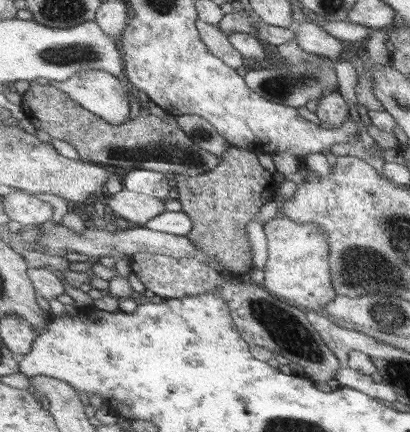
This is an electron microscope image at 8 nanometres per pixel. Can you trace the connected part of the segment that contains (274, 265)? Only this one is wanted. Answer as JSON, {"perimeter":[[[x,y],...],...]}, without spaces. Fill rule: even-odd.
{"perimeter":[[[285,217],[269,218],[263,230],[269,244],[269,260],[261,268],[263,289],[302,310],[323,313],[325,306],[338,297],[331,277],[329,235],[314,224],[298,224]]]}

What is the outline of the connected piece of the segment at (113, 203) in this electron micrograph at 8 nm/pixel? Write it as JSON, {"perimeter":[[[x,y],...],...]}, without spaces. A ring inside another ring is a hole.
{"perimeter":[[[123,189],[117,194],[111,194],[105,204],[108,204],[115,212],[116,217],[124,218],[126,221],[137,223],[140,226],[145,226],[150,220],[167,210],[164,199],[127,189]]]}

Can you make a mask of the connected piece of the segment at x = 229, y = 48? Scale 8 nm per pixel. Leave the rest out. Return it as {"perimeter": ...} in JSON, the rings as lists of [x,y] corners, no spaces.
{"perimeter":[[[201,18],[197,22],[197,26],[203,42],[206,43],[213,54],[218,55],[229,66],[241,69],[244,56],[233,46],[227,34],[219,28],[205,23],[205,20]]]}

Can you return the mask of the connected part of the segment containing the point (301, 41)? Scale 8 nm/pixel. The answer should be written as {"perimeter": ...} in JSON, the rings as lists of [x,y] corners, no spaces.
{"perimeter":[[[317,23],[295,24],[293,30],[295,42],[306,53],[311,52],[336,62],[344,58],[346,47]]]}

